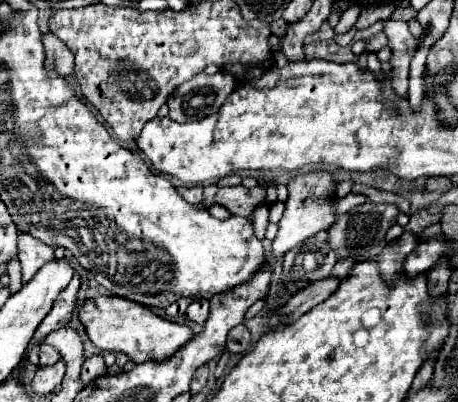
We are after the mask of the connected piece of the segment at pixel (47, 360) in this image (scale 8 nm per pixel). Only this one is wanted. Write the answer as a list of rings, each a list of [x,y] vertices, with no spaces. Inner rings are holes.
[[[43,342],[41,348],[39,348],[39,358],[41,358],[39,366],[49,366],[49,364],[55,364],[61,358],[61,354],[53,346],[49,346],[49,344]]]

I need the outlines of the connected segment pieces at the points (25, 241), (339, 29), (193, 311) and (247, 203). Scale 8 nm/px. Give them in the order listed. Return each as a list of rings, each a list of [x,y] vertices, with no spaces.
[[[23,232],[19,234],[19,262],[21,262],[21,272],[23,272],[23,284],[31,280],[33,274],[39,272],[39,268],[47,262],[55,260],[55,250],[43,244],[41,240],[33,236],[25,236]]]
[[[351,6],[349,12],[343,12],[339,24],[335,26],[335,34],[345,34],[345,32],[349,32],[349,30],[355,26],[357,16],[359,16],[359,6]]]
[[[195,300],[189,304],[187,312],[185,312],[185,318],[191,320],[191,322],[197,322],[197,324],[203,324],[207,320],[207,314],[209,312],[209,302],[207,300]]]
[[[235,186],[235,188],[219,188],[211,204],[221,204],[235,216],[251,216],[263,198],[265,190],[261,186],[249,190],[245,186]]]

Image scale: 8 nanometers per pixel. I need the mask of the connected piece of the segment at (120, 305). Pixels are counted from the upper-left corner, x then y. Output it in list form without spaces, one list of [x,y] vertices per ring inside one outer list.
[[[95,294],[87,298],[79,308],[79,320],[85,326],[89,340],[101,352],[123,352],[135,364],[141,364],[145,360],[165,360],[193,336],[189,326],[173,324],[165,318],[159,318],[143,304],[121,300],[121,296],[115,294]]]

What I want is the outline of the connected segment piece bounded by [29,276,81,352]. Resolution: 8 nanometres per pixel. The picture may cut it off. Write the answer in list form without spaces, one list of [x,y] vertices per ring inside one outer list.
[[[73,276],[73,280],[69,282],[69,286],[55,298],[53,308],[49,310],[49,314],[45,316],[45,320],[39,324],[35,336],[33,336],[31,344],[29,344],[29,352],[31,352],[31,348],[35,344],[41,344],[49,332],[63,328],[71,320],[73,310],[75,310],[75,298],[77,298],[79,284],[81,284],[81,278],[79,276]]]

